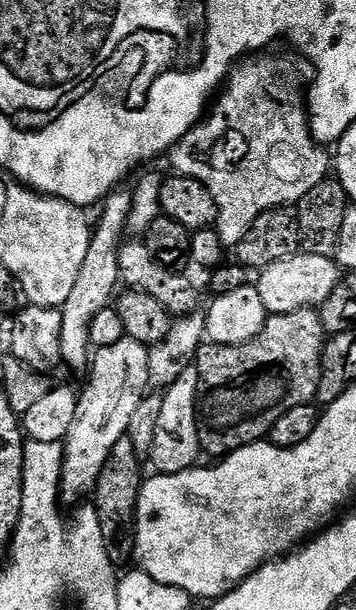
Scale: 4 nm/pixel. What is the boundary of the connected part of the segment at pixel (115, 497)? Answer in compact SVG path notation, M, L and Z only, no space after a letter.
M125 436L118 440L118 444L114 444L110 456L106 456L106 464L96 481L94 505L98 512L98 524L102 524L102 536L106 540L108 554L116 564L131 559L136 548L136 509L142 485L140 462L142 455L134 452L134 444L130 444Z

